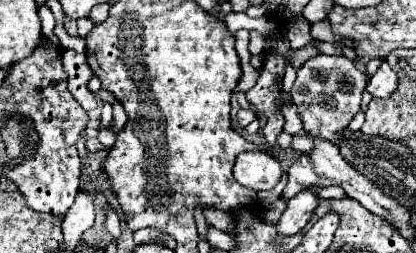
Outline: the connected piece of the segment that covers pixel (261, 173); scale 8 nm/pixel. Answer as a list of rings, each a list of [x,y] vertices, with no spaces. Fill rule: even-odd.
[[[247,151],[237,157],[233,175],[247,189],[273,189],[279,183],[283,169],[271,155]]]

